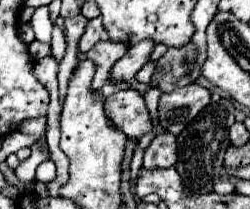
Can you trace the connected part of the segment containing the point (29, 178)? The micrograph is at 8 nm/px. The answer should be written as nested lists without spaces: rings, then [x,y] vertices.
[[[32,147],[32,155],[24,161],[20,161],[20,165],[16,167],[16,177],[22,183],[32,183],[36,179],[36,167],[48,159],[48,153],[42,153],[40,147]]]

